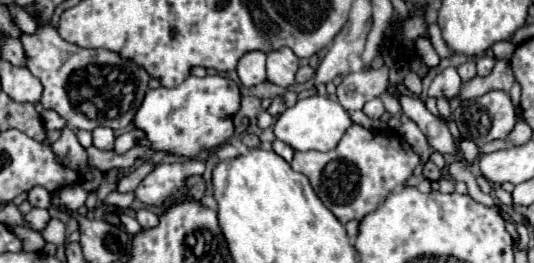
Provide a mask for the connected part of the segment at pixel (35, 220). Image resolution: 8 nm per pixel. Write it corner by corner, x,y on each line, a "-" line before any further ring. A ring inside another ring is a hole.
32,208
32,210
26,214
28,226
34,228
34,230
38,230
38,232
46,226
48,220
50,220
50,214
48,214
48,210
42,210
42,208

